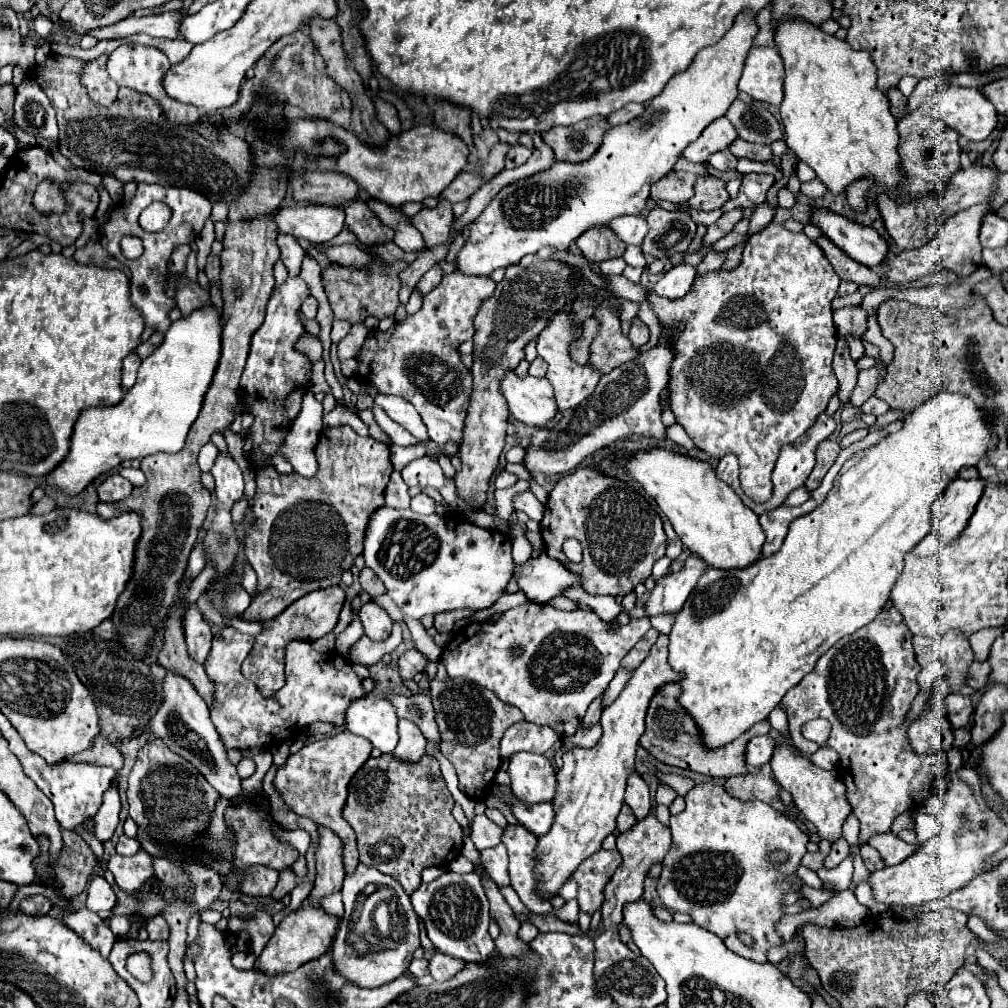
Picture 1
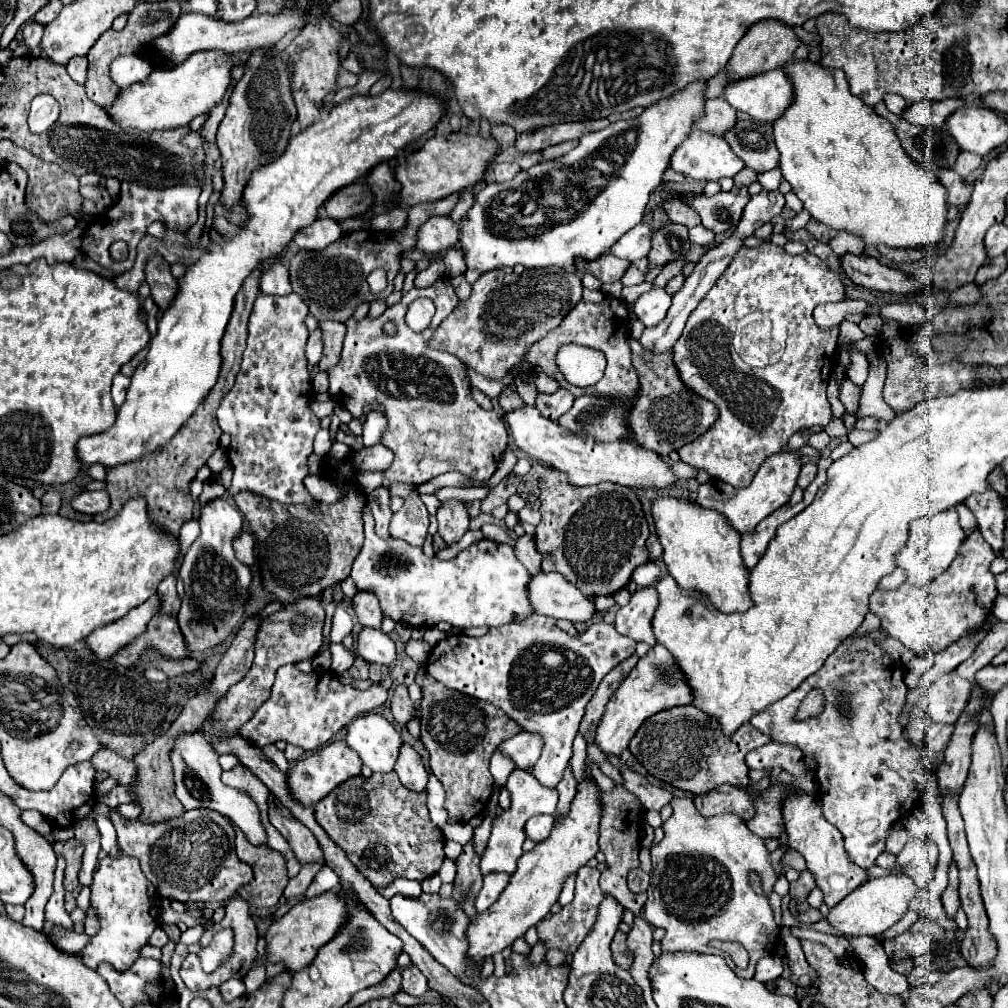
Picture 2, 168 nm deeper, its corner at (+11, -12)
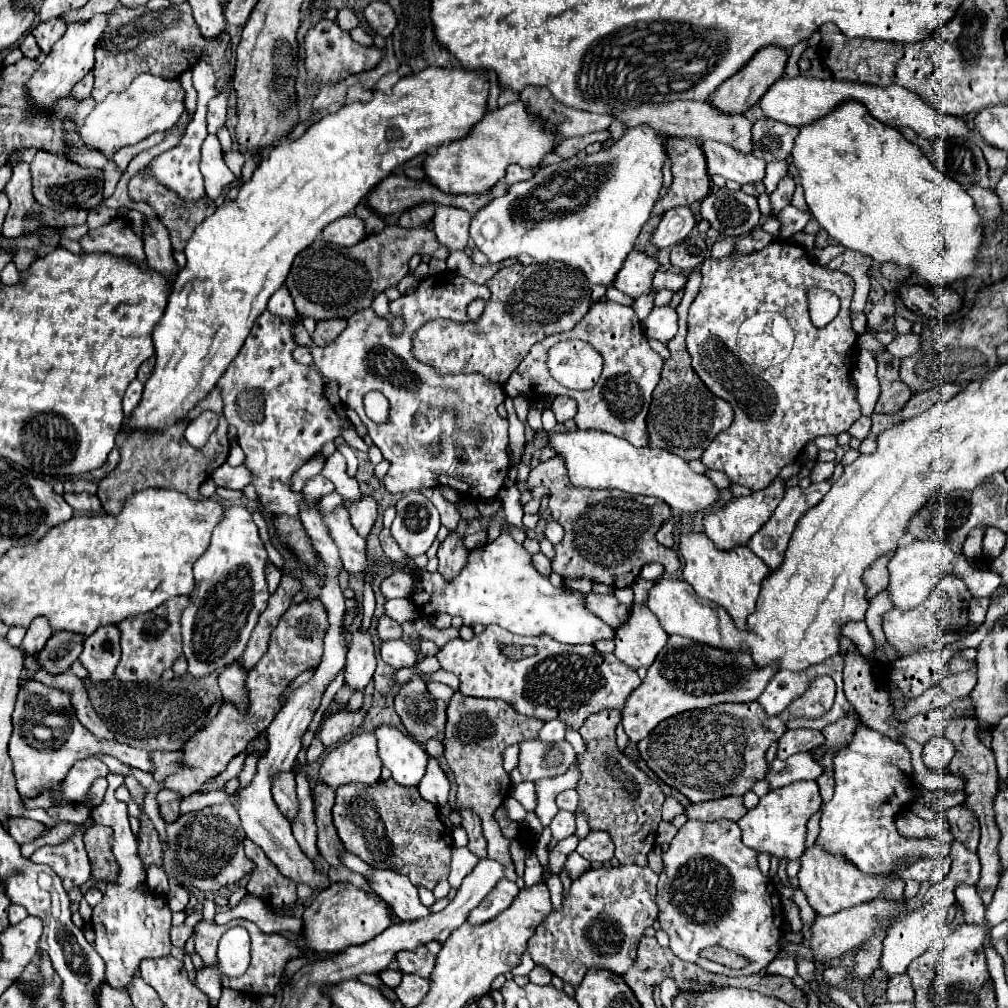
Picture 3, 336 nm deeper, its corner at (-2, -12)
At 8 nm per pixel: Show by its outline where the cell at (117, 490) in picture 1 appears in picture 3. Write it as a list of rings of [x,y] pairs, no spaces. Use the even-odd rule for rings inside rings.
[[[64,492],[64,500],[74,508],[74,510],[84,510],[84,512],[98,512],[102,508],[98,496],[94,494],[66,494]]]

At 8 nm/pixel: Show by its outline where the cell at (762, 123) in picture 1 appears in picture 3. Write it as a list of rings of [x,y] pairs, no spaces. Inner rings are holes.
[[[762,118],[752,126],[752,142],[754,142],[754,156],[762,158],[764,162],[772,160],[786,160],[792,152],[794,140],[800,128],[786,126],[782,122]]]

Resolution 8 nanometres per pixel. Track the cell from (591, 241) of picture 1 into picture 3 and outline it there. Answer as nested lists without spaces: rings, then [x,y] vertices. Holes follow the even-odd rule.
[[[634,250],[624,260],[624,266],[614,280],[614,288],[618,288],[620,292],[628,294],[634,300],[644,294],[652,294],[654,292],[652,278],[656,270],[658,270],[656,258]]]

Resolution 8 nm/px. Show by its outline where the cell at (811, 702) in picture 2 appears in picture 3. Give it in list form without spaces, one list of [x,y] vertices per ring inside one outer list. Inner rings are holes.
[[[816,676],[804,696],[795,699],[778,716],[766,716],[764,708],[758,702],[750,704],[714,704],[704,710],[690,710],[684,714],[678,714],[670,720],[664,720],[646,736],[646,740],[638,742],[640,756],[648,764],[648,768],[668,786],[682,792],[690,802],[706,802],[706,800],[718,800],[726,796],[742,796],[750,790],[750,786],[758,780],[764,780],[766,772],[770,770],[770,764],[766,762],[766,750],[770,742],[776,742],[784,732],[784,722],[792,718],[794,714],[800,714],[800,718],[818,718],[822,716],[834,702],[834,680],[830,676]]]

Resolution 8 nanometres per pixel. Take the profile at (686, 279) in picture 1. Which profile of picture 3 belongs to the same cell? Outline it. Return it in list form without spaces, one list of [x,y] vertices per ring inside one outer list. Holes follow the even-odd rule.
[[[660,306],[660,308],[654,308],[642,320],[642,328],[648,338],[654,338],[654,340],[660,340],[662,344],[668,344],[678,330],[676,320],[678,320],[676,310],[672,310],[670,306]]]

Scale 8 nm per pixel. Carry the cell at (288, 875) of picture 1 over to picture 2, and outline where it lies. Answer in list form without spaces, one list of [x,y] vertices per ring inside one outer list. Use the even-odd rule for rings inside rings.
[[[233,824],[233,828],[235,828],[237,856],[239,860],[247,862],[255,872],[255,878],[239,890],[239,896],[255,908],[275,906],[289,882],[285,856],[265,844],[259,846],[249,844],[241,828],[237,828],[237,824]]]

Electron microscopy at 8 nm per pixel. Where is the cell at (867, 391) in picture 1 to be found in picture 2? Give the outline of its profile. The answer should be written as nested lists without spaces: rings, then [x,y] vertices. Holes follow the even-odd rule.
[[[833,416],[833,420],[825,426],[825,432],[832,438],[847,435],[847,428],[845,428],[845,424],[843,424],[843,418]]]

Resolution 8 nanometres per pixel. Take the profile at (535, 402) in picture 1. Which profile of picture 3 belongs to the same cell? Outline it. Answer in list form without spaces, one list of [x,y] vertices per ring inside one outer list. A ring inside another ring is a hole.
[[[574,430],[554,434],[548,444],[556,454],[566,458],[568,474],[574,486],[582,488],[618,488],[628,494],[656,496],[664,500],[672,512],[702,512],[718,500],[718,488],[704,476],[696,474],[686,460],[660,448],[634,448],[626,440],[598,430]]]

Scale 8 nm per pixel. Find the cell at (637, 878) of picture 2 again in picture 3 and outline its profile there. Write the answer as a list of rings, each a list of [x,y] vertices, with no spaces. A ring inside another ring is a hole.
[[[612,866],[612,868],[590,868],[588,872],[584,872],[580,878],[576,878],[576,880],[572,880],[572,884],[570,884],[570,890],[568,890],[568,896],[566,896],[566,892],[564,892],[564,896],[562,896],[562,908],[560,910],[552,910],[542,922],[540,922],[540,926],[536,928],[536,932],[534,932],[534,936],[528,940],[528,954],[532,956],[532,960],[538,964],[538,966],[544,966],[544,968],[548,968],[554,976],[558,976],[558,978],[562,978],[564,982],[568,982],[568,984],[572,984],[574,988],[582,982],[582,978],[584,978],[584,974],[586,974],[586,970],[602,970],[602,968],[606,968],[608,972],[614,972],[614,974],[618,974],[618,976],[624,976],[626,974],[626,970],[630,968],[630,964],[634,962],[634,958],[636,958],[636,950],[638,950],[638,940],[644,936],[644,930],[646,928],[650,928],[652,924],[654,924],[654,920],[658,918],[658,906],[656,906],[656,882],[658,882],[658,876],[648,868],[648,866]]]

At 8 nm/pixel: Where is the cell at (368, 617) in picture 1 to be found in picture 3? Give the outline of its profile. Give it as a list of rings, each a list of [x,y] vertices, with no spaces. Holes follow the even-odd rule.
[[[388,640],[388,642],[382,642],[380,656],[382,656],[382,660],[386,664],[390,664],[396,670],[400,670],[404,666],[416,666],[416,662],[418,662],[418,654],[404,640]]]

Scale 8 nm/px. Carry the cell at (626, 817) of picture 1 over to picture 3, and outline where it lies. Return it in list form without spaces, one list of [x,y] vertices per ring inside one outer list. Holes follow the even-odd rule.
[[[598,712],[586,718],[580,728],[586,754],[578,756],[580,780],[576,792],[580,800],[576,812],[582,812],[588,818],[590,830],[604,830],[610,834],[616,844],[616,858],[620,864],[646,866],[646,856],[656,844],[656,826],[660,822],[660,808],[666,796],[654,780],[650,780],[626,754],[618,750],[614,734],[618,722],[618,712]],[[594,794],[602,796],[594,800]],[[652,794],[660,794],[660,798],[656,800]]]

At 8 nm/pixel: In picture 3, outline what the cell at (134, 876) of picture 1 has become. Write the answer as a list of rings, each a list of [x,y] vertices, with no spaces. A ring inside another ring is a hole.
[[[111,772],[106,776],[108,792],[96,808],[92,808],[90,816],[98,824],[106,824],[114,830],[114,844],[112,852],[120,864],[120,874],[116,884],[108,884],[102,902],[92,910],[90,926],[96,932],[94,948],[102,956],[106,964],[106,982],[110,982],[114,988],[126,988],[128,980],[132,980],[132,974],[138,972],[138,966],[142,958],[158,958],[164,954],[170,954],[170,918],[172,912],[168,908],[168,902],[164,896],[152,894],[150,890],[144,890],[146,884],[146,872],[142,866],[142,860],[138,858],[138,844],[128,824],[128,810],[126,804],[116,800],[115,790],[124,783],[124,776]]]

